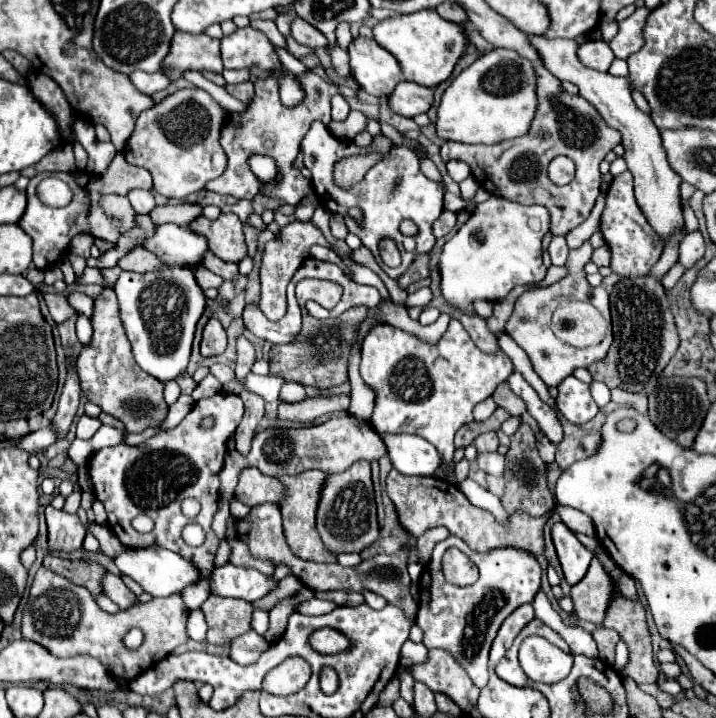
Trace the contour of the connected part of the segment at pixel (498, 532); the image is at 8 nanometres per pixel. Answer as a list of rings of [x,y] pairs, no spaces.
[[[392,469],[386,477],[386,493],[396,507],[400,527],[410,537],[418,539],[422,533],[426,533],[432,527],[446,527],[452,535],[460,537],[476,553],[484,553],[484,551],[492,551],[492,549],[500,549],[500,547],[514,547],[514,549],[520,549],[520,551],[526,551],[532,555],[542,555],[544,553],[542,529],[554,512],[559,513],[562,522],[574,533],[595,536],[594,524],[590,517],[577,509],[562,505],[557,505],[557,509],[554,508],[538,519],[530,517],[528,513],[518,511],[516,515],[512,515],[510,527],[504,527],[492,517],[490,511],[472,505],[456,485],[452,485],[452,493],[450,493],[450,491],[446,491],[444,483],[436,477],[406,477]]]

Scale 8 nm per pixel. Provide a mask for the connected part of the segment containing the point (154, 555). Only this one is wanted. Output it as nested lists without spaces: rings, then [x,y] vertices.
[[[134,549],[134,551],[126,551],[122,555],[116,557],[116,567],[130,575],[136,583],[140,583],[144,587],[146,593],[154,595],[154,597],[164,597],[164,595],[172,595],[174,589],[172,587],[180,587],[180,591],[188,585],[192,585],[196,579],[200,579],[200,569],[196,569],[196,565],[192,565],[192,559],[182,557],[180,553],[168,551],[168,549]]]

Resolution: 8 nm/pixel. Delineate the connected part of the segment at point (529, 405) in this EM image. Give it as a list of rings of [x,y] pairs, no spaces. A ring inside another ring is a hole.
[[[514,371],[510,377],[508,377],[508,383],[512,387],[512,391],[524,399],[526,403],[526,411],[538,421],[542,433],[552,441],[552,443],[560,443],[562,441],[562,425],[560,425],[560,419],[556,415],[556,411],[544,403],[538,393],[522,379],[522,375],[518,371]]]

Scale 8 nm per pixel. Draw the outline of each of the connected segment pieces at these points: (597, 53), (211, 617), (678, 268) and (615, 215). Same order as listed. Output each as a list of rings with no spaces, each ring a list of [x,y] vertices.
[[[586,41],[578,49],[578,57],[586,67],[592,67],[596,71],[608,71],[610,63],[614,61],[612,49],[602,41]]]
[[[210,595],[200,609],[208,623],[208,643],[228,645],[234,637],[250,631],[250,615],[254,609],[250,601]]]
[[[678,261],[676,264],[665,274],[665,276],[662,278],[662,284],[664,288],[666,289],[667,293],[669,293],[676,283],[679,281],[679,279],[682,277],[684,271],[686,269],[684,266]]]
[[[624,171],[622,175],[614,177],[614,181],[610,183],[610,189],[606,195],[606,207],[602,211],[602,233],[604,233],[606,245],[610,247],[610,253],[612,253],[610,269],[624,277],[646,275],[662,255],[664,241],[658,233],[654,233],[652,225],[648,223],[648,219],[644,217],[642,209],[636,203],[630,171]]]

